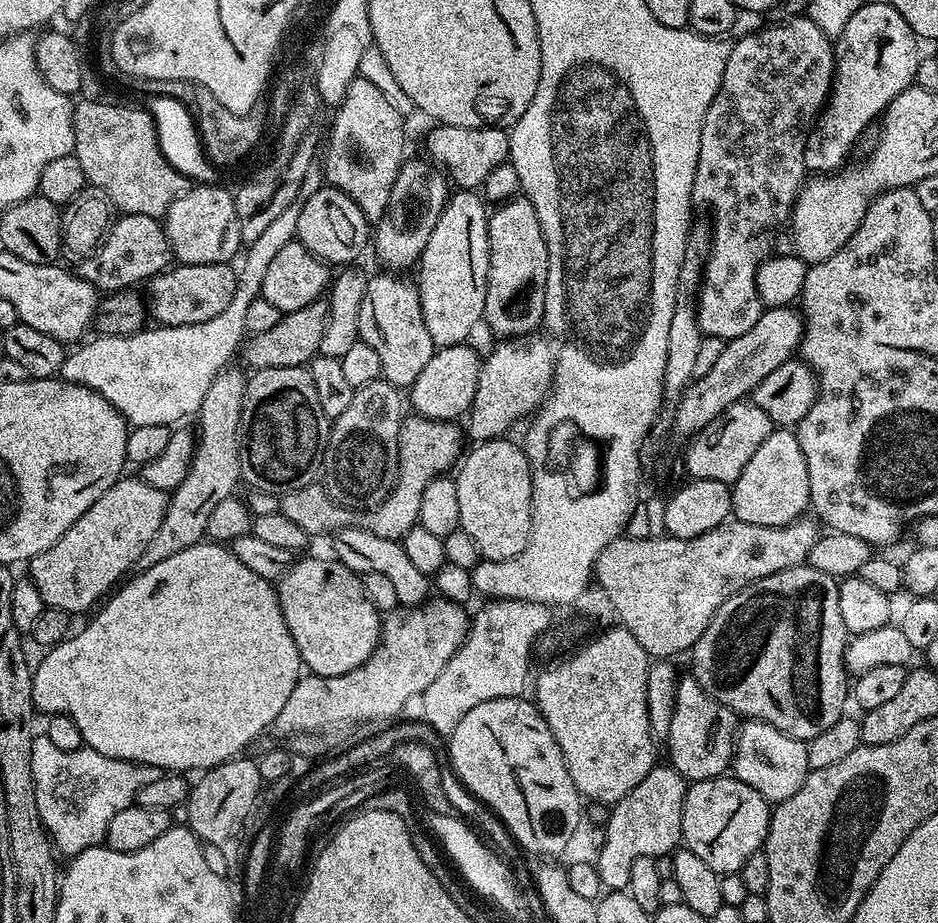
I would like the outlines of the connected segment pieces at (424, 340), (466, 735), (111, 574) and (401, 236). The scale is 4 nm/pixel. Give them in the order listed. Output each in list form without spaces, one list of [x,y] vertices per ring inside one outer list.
[[[384,274],[369,279],[366,298],[362,298],[360,311],[360,339],[366,341],[378,353],[382,361],[383,379],[400,390],[407,389],[422,374],[426,362],[436,351],[436,343],[426,330],[426,318],[422,318],[420,290],[415,283],[403,280],[400,274]]]
[[[524,696],[494,698],[474,706],[474,710],[458,722],[446,744],[452,768],[456,771],[453,772],[455,779],[460,780],[508,828],[524,852],[544,856],[540,858],[562,856],[566,842],[582,824],[582,797],[570,778],[570,770],[546,718],[531,699]]]
[[[127,476],[116,480],[114,486],[110,486],[110,490],[106,490],[106,494],[102,494],[102,498],[98,498],[98,502],[94,502],[94,506],[90,506],[90,510],[86,510],[86,514],[82,514],[82,518],[78,518],[78,522],[74,522],[74,526],[70,526],[62,538],[58,538],[58,542],[54,542],[54,546],[27,561],[27,575],[34,586],[38,586],[38,594],[42,594],[47,607],[66,610],[70,614],[91,613],[113,591],[114,586],[119,585],[136,568],[138,558],[142,558],[142,552],[146,546],[150,546],[154,534],[158,534],[168,509],[169,493],[158,486],[150,486],[143,478],[136,477],[135,480]]]
[[[405,159],[400,168],[398,178],[391,191],[388,214],[384,217],[380,228],[374,232],[374,248],[376,256],[388,270],[404,270],[419,261],[422,250],[426,250],[426,242],[430,242],[430,234],[434,234],[434,226],[438,226],[438,218],[448,204],[450,181],[439,167],[433,166],[427,159]]]

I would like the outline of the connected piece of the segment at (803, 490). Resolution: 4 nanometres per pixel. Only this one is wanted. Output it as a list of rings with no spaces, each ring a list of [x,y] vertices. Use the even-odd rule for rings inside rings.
[[[773,427],[772,432],[758,446],[758,451],[746,470],[731,485],[732,516],[754,526],[786,526],[795,524],[810,508],[810,474],[806,474],[806,456],[792,428]]]

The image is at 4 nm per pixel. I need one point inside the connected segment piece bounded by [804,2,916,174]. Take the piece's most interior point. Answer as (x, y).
(874, 61)

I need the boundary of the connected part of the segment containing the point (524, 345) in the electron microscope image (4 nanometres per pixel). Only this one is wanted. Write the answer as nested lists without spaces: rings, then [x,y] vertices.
[[[529,334],[523,338],[505,339],[497,343],[500,345],[489,356],[483,357],[478,390],[466,416],[466,436],[469,441],[483,442],[503,437],[519,420],[527,421],[548,399],[556,361],[553,345],[541,336]]]

